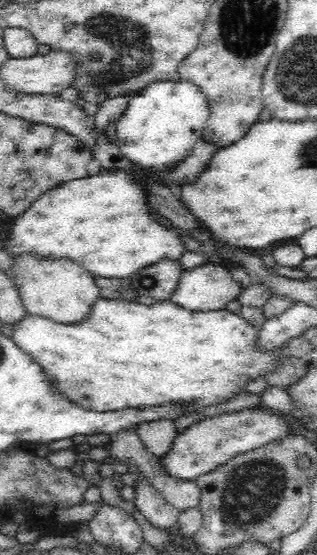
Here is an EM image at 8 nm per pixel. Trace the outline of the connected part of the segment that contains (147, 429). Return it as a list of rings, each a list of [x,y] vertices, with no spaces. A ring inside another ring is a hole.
[[[172,419],[152,420],[152,422],[140,423],[135,430],[141,437],[146,450],[162,460],[172,449],[178,435],[178,428],[174,423]]]

